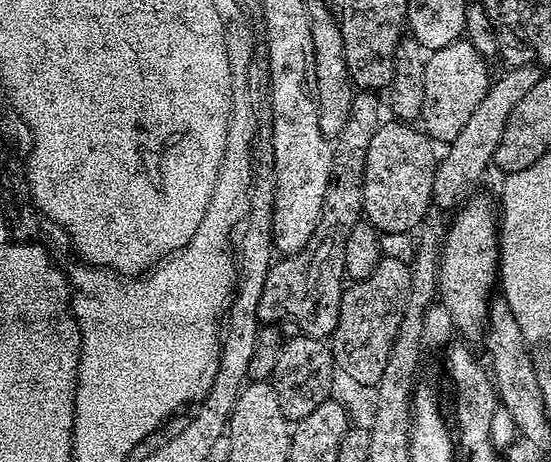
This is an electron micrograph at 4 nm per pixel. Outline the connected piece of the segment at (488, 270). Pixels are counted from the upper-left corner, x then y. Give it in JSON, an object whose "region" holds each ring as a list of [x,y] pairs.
{"region":[[[479,198],[471,199],[469,202],[462,205],[461,208],[457,209],[453,213],[454,221],[450,224],[450,229],[447,230],[446,236],[444,232],[444,239],[441,241],[440,244],[440,259],[438,261],[438,296],[440,297],[440,304],[442,300],[442,304],[446,307],[446,312],[450,315],[450,320],[452,323],[455,324],[456,327],[459,328],[460,331],[463,332],[464,335],[467,336],[465,339],[467,341],[474,340],[483,335],[486,331],[486,320],[490,316],[490,301],[492,299],[492,293],[490,291],[495,291],[496,285],[499,283],[500,280],[500,253],[498,250],[498,238],[500,235],[500,224],[499,221],[496,219],[496,212],[489,208],[488,205],[485,204],[484,201],[478,200]]]}

